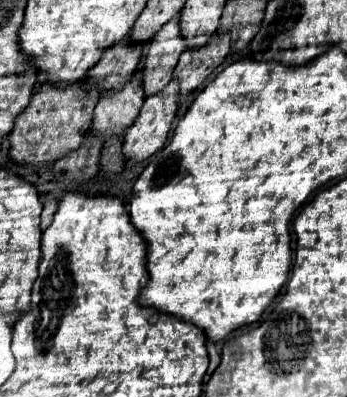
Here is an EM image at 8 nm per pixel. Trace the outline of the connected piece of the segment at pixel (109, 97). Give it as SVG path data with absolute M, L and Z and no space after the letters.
M134 72L132 78L120 90L106 90L94 110L92 130L104 136L120 134L134 122L144 102L142 72Z

